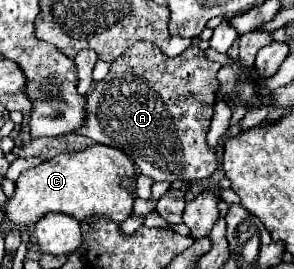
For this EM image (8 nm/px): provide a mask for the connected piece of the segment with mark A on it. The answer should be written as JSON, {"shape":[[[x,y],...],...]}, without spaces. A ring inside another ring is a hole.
{"shape":[[[135,41],[133,47],[125,49],[125,53],[111,63],[107,77],[97,83],[93,93],[87,95],[87,123],[77,129],[77,133],[91,137],[101,145],[123,149],[123,153],[133,159],[135,169],[153,181],[173,183],[207,179],[217,167],[215,153],[209,151],[205,135],[213,115],[217,93],[215,73],[219,67],[219,63],[207,61],[199,47],[189,47],[177,57],[167,57],[151,41]]]}

